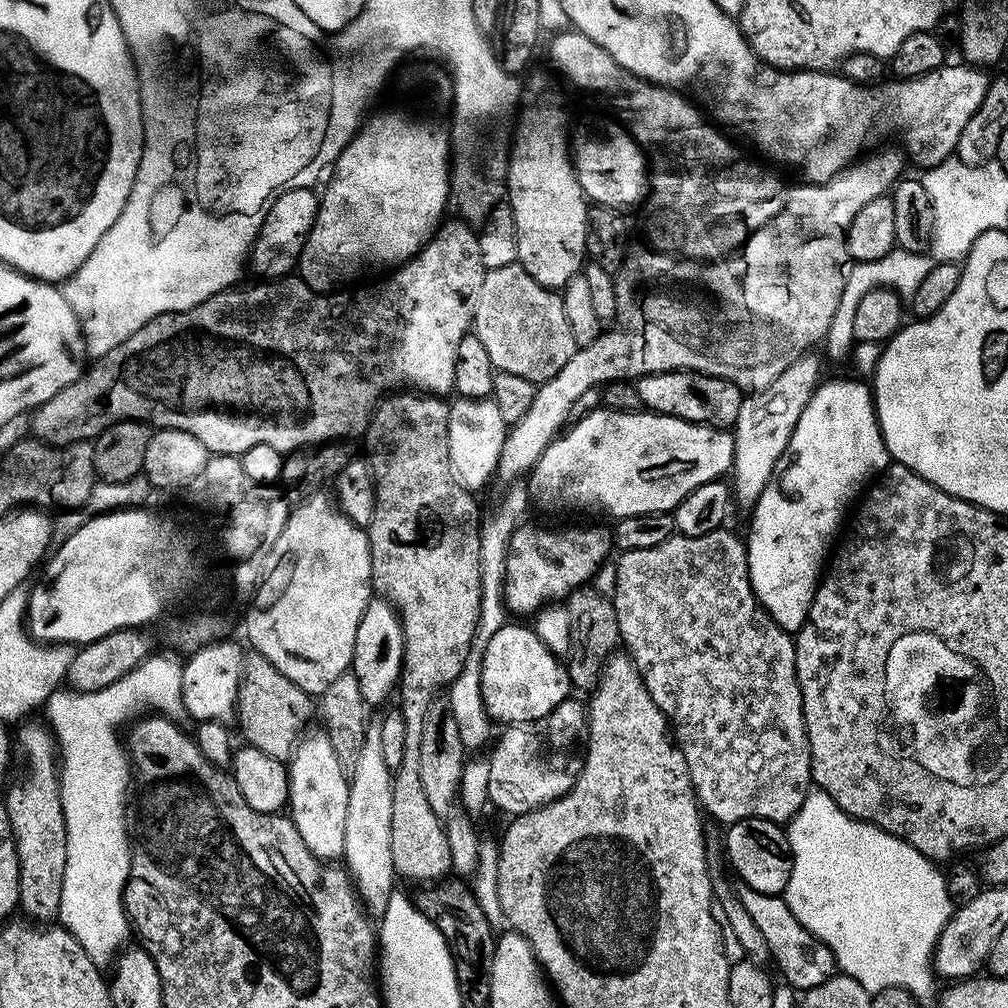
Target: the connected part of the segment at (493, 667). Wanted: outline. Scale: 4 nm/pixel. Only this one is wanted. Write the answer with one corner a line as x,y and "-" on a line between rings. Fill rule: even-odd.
508,624
500,628
488,640
484,648
484,657
478,660
480,665
480,681
482,682
482,702
486,706
489,717
501,725
525,724
535,722
546,714
550,714
563,700
570,696
570,672
560,665
561,661
551,650
536,637
531,627
523,628
520,624

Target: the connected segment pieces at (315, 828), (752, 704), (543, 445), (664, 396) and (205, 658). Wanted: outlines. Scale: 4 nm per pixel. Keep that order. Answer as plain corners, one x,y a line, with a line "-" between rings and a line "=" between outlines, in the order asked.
317,730
313,736
305,735
296,745
288,768
288,799
290,818
302,834
302,842
323,862
343,857
346,842
346,810
348,809
349,777
330,746
330,738
=
721,526
715,528
710,534
705,536
682,536
679,534
672,535
669,540
662,542
658,546
650,546
650,550
630,550
629,552
620,552
618,558
620,561
616,564
616,593
611,593
610,599
614,610
618,614
618,630
620,631
620,639
627,655
631,656
634,666
638,670
638,674
642,678
642,682
646,686
646,690
650,690
650,698
654,698
654,702
658,706
658,710
662,710
662,714
668,719
670,731
676,741
676,745
682,750
682,754
686,758
686,766
688,773
692,779
692,789
696,791
696,797
699,805
705,813
708,812
716,820
721,820
724,826
737,824
739,820
749,820
750,818
762,818
769,820
775,824
784,826
788,821
794,818
794,814
798,814
798,810
802,806
802,802
806,798
806,794
810,790
812,784
812,755
810,754
810,746
808,745
808,735
806,734
806,722
804,721
804,711
802,710
802,690
798,686
798,674
796,673
796,642
793,633
787,632
768,611
757,601
752,583
748,577
748,549
745,541
740,540
732,532
727,532
727,527
=
589,348
577,349
570,361
562,366
558,374
537,387
530,409
519,421
513,425
504,437
503,448
500,451
500,460
497,464
499,473
504,476
518,476
531,471
541,454
550,445
552,440
563,429
562,424
566,416
571,415
571,409
584,393
593,391
600,380
600,368
=
691,370
645,375
639,381
638,391
641,401
653,412
662,416
677,416
695,424
711,424
725,430
735,425
745,397
745,393
733,380
723,380
721,376
=
223,640
215,641
209,645
205,645
203,648
197,649
191,656
193,656
189,661
186,660
183,665
183,672
182,672
182,696
183,696
183,704
185,713
190,717
192,716
194,719
193,721
196,722
203,722
206,720
214,720
220,723
229,723
235,719
235,711
236,711
236,702
237,702
237,695
240,693
240,683
243,680
243,669
246,664
246,659
244,660
244,648
245,645
241,642
222,642

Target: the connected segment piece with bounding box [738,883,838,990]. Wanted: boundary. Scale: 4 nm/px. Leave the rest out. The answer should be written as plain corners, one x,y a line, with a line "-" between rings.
745,883
739,885
738,891
742,906
746,906
746,911
750,918
754,918
762,938
766,938
771,963
776,963
777,970
784,975
782,980
785,985
795,990
807,990
837,975
834,954
819,938
810,934
810,930
800,925
798,918
794,918
794,914
788,909
783,895
768,896

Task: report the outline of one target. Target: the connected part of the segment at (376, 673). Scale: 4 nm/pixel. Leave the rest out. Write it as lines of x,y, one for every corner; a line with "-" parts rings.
373,598
358,622
350,670
358,678
362,698
369,706
386,703
388,695
397,691
404,670
404,628
396,609
383,598

